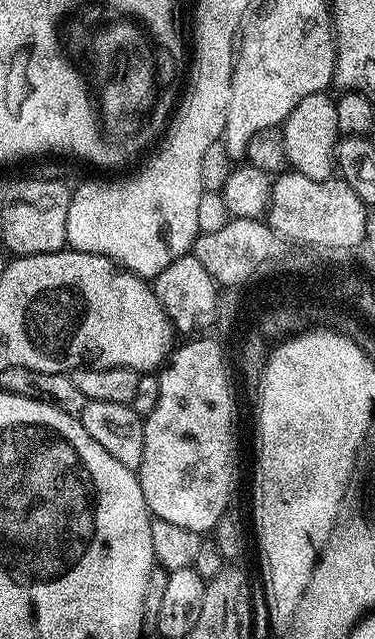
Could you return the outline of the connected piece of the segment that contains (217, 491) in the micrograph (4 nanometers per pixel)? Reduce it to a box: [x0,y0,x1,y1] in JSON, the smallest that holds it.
[137,339,234,533]

